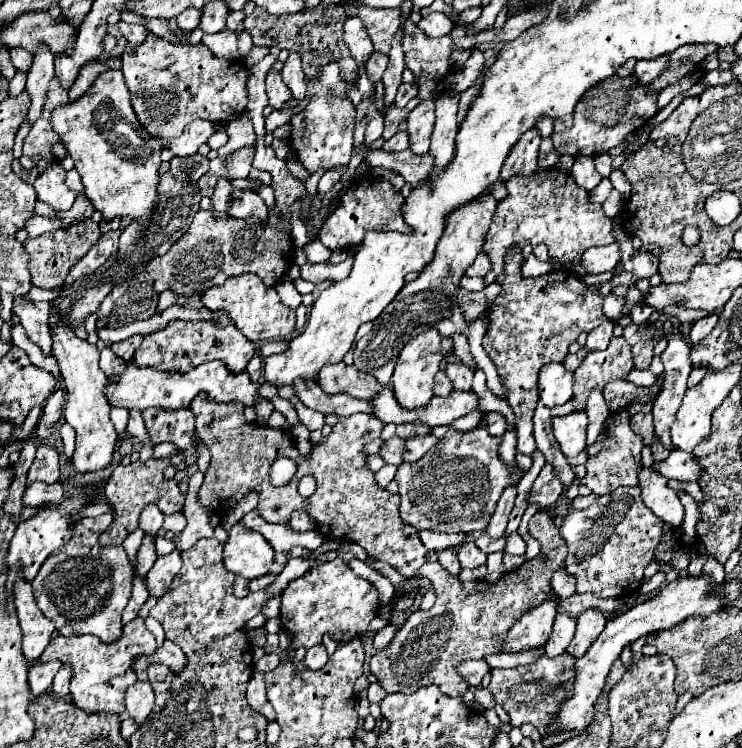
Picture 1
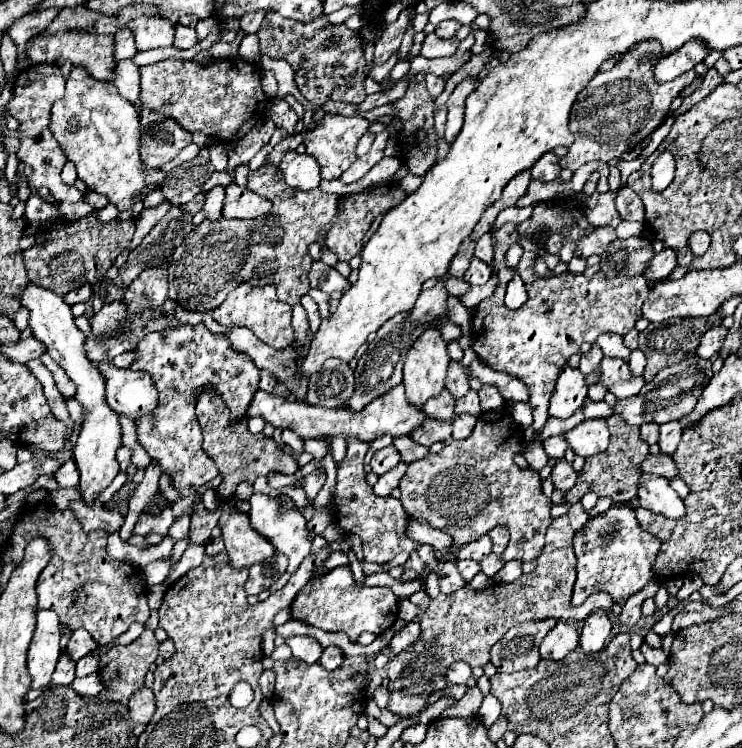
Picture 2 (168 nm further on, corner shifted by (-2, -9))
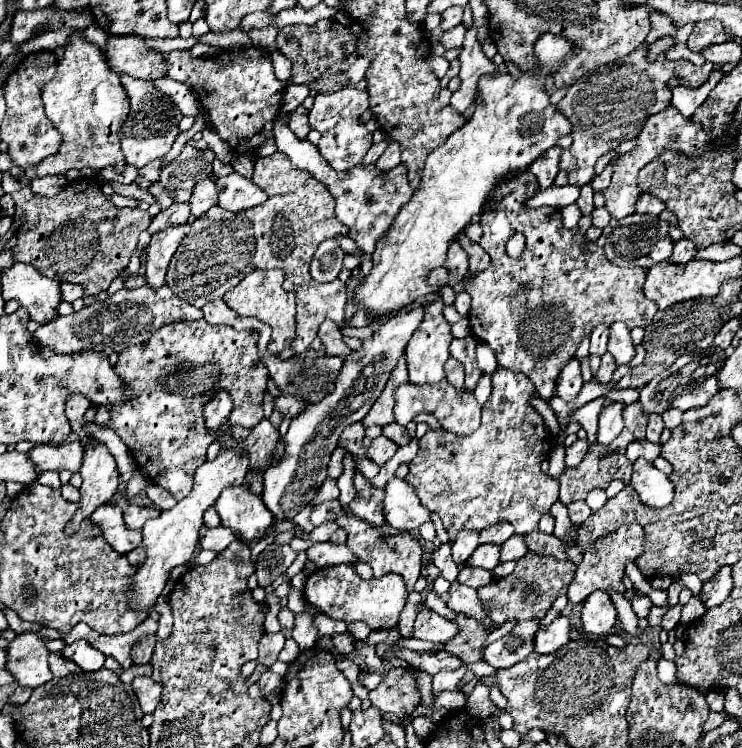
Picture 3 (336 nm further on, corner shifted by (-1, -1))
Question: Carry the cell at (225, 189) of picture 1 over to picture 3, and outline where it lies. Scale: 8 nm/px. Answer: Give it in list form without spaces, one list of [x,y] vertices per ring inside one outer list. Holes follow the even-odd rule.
[[[211,177],[199,181],[193,187],[193,195],[189,199],[191,203],[191,213],[195,217],[201,217],[203,213],[207,213],[213,205],[217,205],[217,189],[215,189],[215,181]]]

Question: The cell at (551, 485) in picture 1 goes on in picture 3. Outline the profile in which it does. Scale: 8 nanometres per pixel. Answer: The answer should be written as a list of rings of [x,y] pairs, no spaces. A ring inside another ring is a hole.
[[[575,441],[571,447],[567,447],[565,467],[575,467],[575,465],[579,465],[581,459],[583,459],[583,455],[587,453],[587,447],[589,447],[587,441]]]

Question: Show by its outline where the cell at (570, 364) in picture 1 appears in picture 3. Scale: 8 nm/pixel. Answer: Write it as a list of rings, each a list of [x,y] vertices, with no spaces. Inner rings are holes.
[[[599,325],[593,329],[591,333],[591,347],[589,347],[589,355],[603,355],[607,351],[607,325]]]

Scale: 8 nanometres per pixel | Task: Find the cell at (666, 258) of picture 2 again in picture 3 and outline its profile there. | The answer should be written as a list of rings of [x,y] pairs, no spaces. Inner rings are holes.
[[[679,239],[679,241],[673,243],[673,253],[671,253],[669,261],[673,261],[673,263],[687,263],[687,261],[693,259],[695,253],[697,253],[697,249],[695,249],[695,245],[691,241]]]

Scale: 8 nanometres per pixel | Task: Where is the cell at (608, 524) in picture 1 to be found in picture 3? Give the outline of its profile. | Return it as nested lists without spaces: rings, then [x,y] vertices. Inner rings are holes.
[[[625,523],[621,525],[615,533],[609,533],[605,537],[601,537],[599,541],[591,541],[591,545],[583,551],[583,559],[577,565],[575,577],[567,589],[567,599],[571,603],[583,603],[587,595],[591,595],[593,591],[601,589],[601,591],[617,591],[623,593],[623,575],[625,575],[625,565],[627,561],[635,561],[645,545],[645,531],[639,523]]]

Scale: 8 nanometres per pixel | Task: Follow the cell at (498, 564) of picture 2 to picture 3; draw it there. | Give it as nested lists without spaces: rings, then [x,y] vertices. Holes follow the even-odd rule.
[[[513,535],[513,537],[509,537],[509,539],[501,545],[501,559],[499,559],[499,563],[505,563],[505,561],[519,561],[527,551],[529,551],[529,549],[527,549],[523,537]]]

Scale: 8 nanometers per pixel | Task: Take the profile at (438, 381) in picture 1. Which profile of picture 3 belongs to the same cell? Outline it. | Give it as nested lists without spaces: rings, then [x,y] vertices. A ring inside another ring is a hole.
[[[445,379],[435,383],[435,385],[423,385],[423,387],[403,383],[395,389],[395,421],[399,425],[407,425],[419,413],[435,415],[437,421],[443,425],[443,429],[447,429],[455,435],[461,435],[461,437],[475,433],[479,429],[479,423],[481,423],[481,405],[475,401],[473,393],[469,393],[465,389],[457,391]]]

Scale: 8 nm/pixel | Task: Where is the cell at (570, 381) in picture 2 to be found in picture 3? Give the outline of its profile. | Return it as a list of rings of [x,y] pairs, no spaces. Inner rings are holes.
[[[573,357],[557,377],[557,395],[569,403],[579,395],[581,387],[583,387],[583,377],[579,369],[579,361]]]

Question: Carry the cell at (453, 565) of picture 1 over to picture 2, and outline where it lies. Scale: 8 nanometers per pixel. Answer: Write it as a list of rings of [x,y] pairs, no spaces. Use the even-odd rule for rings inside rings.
[[[468,559],[466,561],[456,561],[456,565],[458,565],[458,569],[460,569],[460,573],[466,581],[470,581],[476,573],[480,573],[480,565],[476,561],[468,561]]]

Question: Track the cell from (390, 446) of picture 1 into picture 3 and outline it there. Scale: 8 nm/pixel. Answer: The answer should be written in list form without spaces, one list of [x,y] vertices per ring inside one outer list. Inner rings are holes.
[[[381,435],[381,437],[377,437],[377,439],[371,441],[367,457],[371,461],[375,461],[377,465],[383,465],[383,463],[387,463],[395,455],[395,451],[397,451],[397,445],[391,439],[387,439],[387,437]]]

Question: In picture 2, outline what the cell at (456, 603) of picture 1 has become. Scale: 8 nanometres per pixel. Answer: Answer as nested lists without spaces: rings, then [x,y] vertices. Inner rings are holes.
[[[562,515],[552,519],[546,531],[546,547],[538,557],[538,565],[530,575],[520,575],[514,583],[494,583],[484,591],[474,591],[470,585],[456,591],[452,597],[438,595],[430,601],[426,613],[422,615],[422,637],[410,649],[394,655],[390,659],[388,677],[390,677],[390,701],[388,709],[398,717],[410,717],[424,709],[426,699],[444,689],[448,681],[444,673],[450,663],[466,661],[470,667],[482,667],[490,661],[490,649],[502,635],[526,621],[526,619],[544,619],[554,617],[560,621],[582,621],[592,611],[604,609],[610,611],[612,597],[606,593],[598,593],[598,597],[590,597],[580,607],[570,603],[570,593],[574,587],[576,573],[576,557],[572,549],[572,539],[576,531],[570,527],[568,517]]]

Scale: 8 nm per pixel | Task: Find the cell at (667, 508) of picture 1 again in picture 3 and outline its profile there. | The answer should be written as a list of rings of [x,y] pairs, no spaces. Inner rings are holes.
[[[637,459],[633,463],[631,487],[639,493],[641,501],[649,507],[667,507],[675,493],[671,479],[645,459]]]

